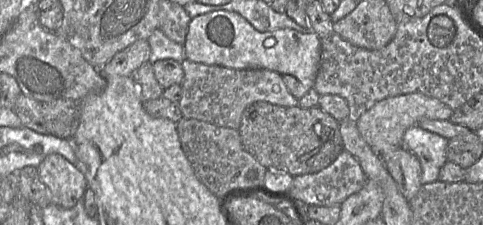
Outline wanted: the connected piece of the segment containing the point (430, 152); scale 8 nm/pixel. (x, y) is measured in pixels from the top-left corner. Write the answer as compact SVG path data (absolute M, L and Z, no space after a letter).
M418 125L408 128L404 133L403 146L420 162L422 185L438 180L440 169L448 161L448 143L447 138L420 128Z

